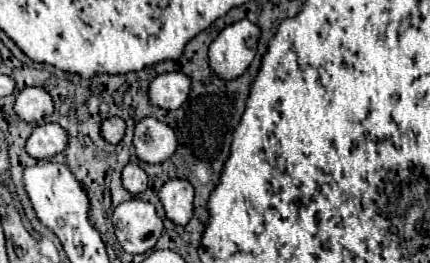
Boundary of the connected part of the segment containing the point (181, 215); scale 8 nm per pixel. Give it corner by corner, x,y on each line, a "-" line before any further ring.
168,180
160,190
158,190
158,200
166,212
166,218
172,220
174,224
186,224
192,218
194,210
194,188
190,186
188,180

